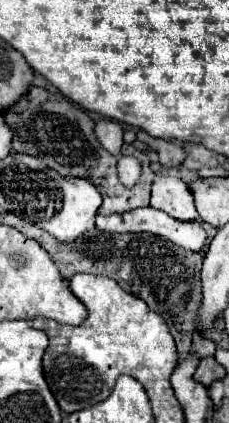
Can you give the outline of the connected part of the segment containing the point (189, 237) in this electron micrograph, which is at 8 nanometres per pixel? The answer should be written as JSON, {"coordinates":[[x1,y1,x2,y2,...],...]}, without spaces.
{"coordinates":[[153,207,127,211,123,215,97,215,97,229,111,233,151,231,189,251,199,251,207,239,207,233,199,225,199,221,177,221]]}

